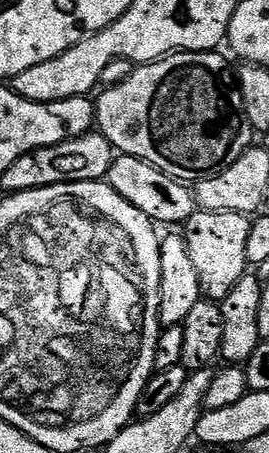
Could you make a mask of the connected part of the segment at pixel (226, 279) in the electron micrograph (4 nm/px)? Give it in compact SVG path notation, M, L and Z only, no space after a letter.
M197 209L187 223L183 224L182 234L186 249L190 253L190 262L198 273L200 294L205 299L222 301L234 285L249 270L246 257L246 237L250 237L252 219L238 213L218 213Z

